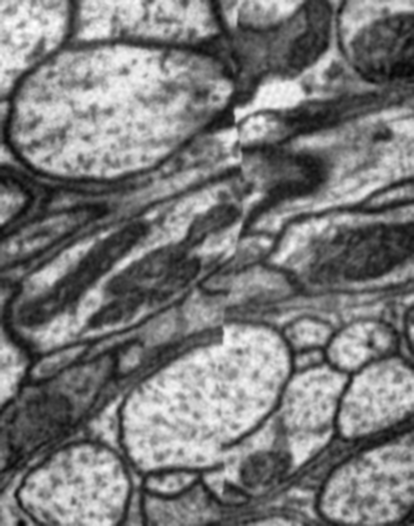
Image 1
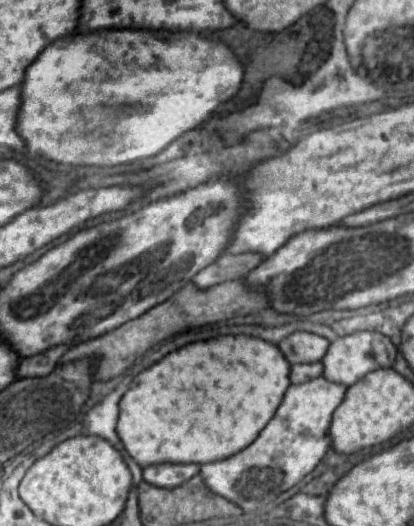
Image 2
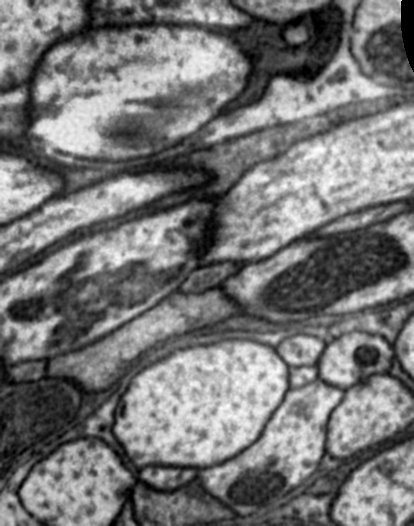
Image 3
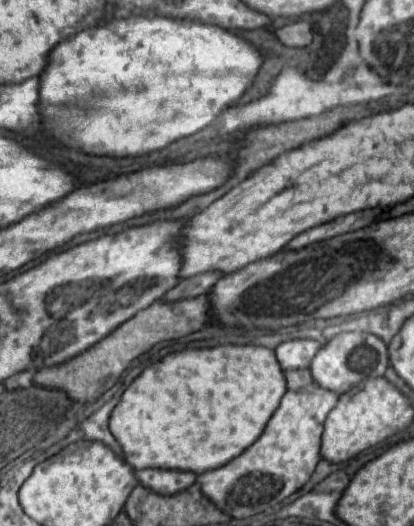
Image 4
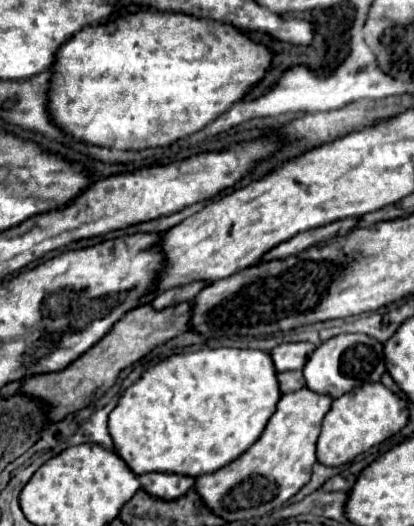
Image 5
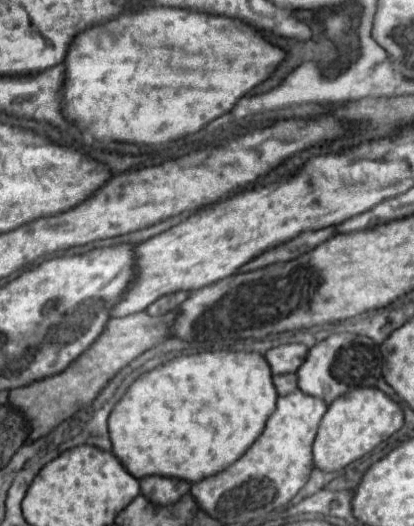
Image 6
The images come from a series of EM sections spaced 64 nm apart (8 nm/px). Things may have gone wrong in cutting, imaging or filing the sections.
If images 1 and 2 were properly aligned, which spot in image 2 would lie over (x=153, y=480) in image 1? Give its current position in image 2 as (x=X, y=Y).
(x=154, y=470)

